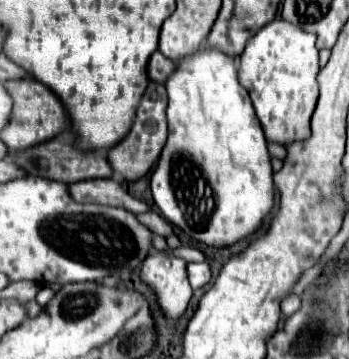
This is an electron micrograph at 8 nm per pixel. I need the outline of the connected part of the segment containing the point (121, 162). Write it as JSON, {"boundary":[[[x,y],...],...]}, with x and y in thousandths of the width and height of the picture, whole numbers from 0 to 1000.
{"boundary":[[[430,226],[372,370],[332,409],[309,415],[309,448],[327,471],[327,493],[338,493],[350,504],[390,504],[390,499],[413,493],[430,476],[430,465],[447,454],[447,443],[458,437],[464,404],[476,398],[476,376],[481,376],[481,359],[476,359],[476,248],[470,248],[470,237]]]}

